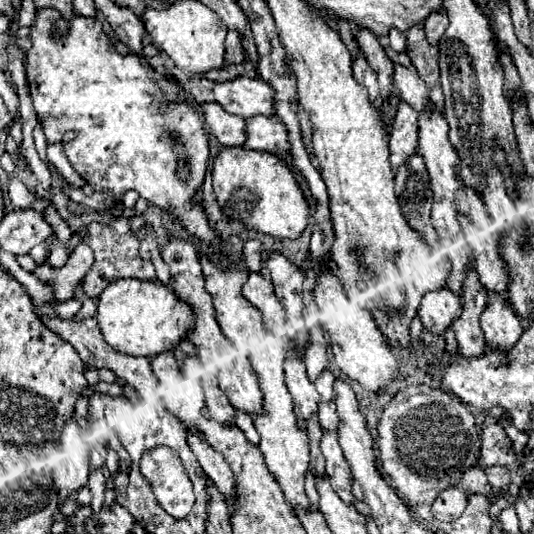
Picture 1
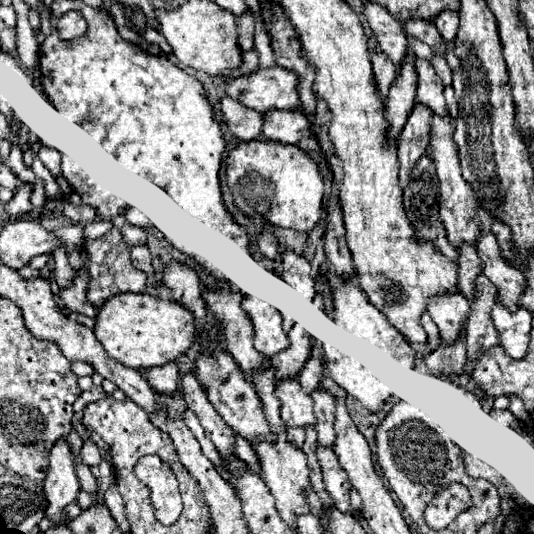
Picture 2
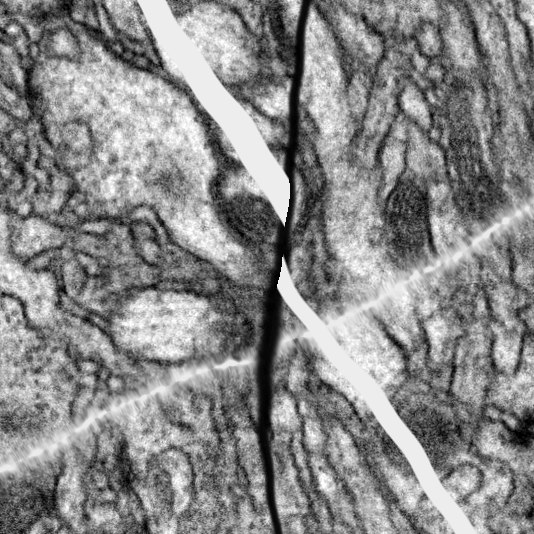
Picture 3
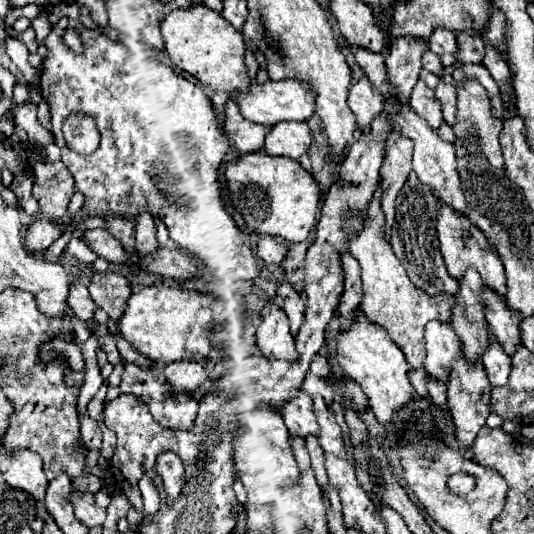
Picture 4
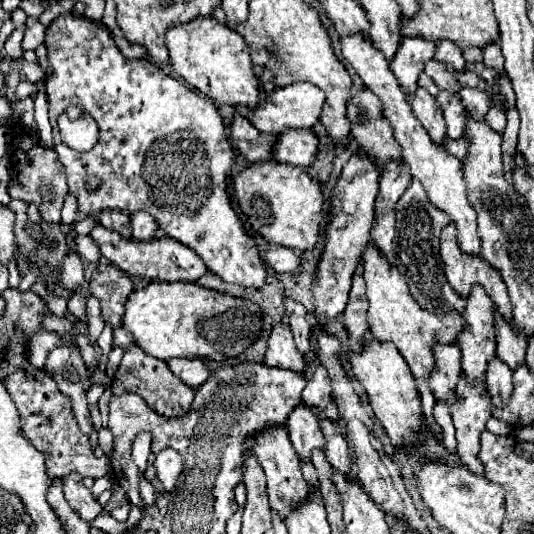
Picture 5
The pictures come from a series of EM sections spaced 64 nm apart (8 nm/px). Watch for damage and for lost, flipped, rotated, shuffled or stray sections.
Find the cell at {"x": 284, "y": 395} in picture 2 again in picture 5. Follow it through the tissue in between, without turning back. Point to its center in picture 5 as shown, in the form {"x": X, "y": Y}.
{"x": 305, "y": 435}

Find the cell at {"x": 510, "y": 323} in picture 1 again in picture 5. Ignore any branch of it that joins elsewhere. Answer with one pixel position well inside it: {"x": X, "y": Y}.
{"x": 499, "y": 381}

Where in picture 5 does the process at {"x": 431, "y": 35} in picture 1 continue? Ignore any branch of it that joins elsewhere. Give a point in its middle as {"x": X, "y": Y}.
{"x": 448, "y": 52}

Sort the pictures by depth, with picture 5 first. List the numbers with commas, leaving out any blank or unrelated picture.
5, 4, 3, 2, 1

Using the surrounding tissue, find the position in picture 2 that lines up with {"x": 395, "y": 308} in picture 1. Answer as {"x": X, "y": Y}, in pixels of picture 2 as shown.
{"x": 400, "y": 300}

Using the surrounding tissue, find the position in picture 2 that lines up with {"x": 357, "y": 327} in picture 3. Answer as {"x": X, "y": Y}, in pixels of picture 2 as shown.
{"x": 374, "y": 328}

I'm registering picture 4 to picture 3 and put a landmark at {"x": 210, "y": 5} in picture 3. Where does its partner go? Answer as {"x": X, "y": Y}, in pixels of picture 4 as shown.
{"x": 196, "y": 4}

